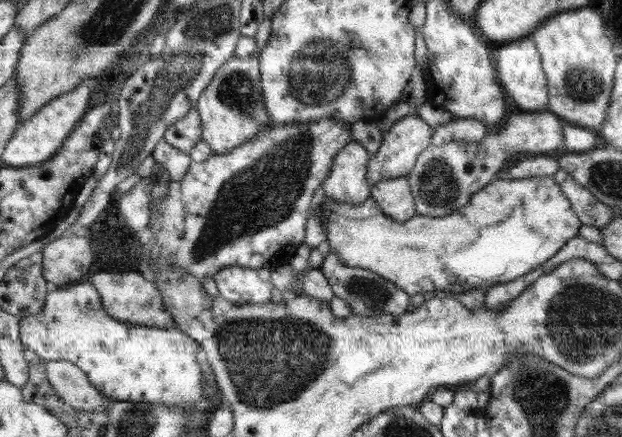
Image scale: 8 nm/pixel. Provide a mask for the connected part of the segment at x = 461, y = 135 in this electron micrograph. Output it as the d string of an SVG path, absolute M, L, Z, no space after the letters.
M454 118L434 128L431 145L440 147L449 142L480 145L490 130L472 118Z

